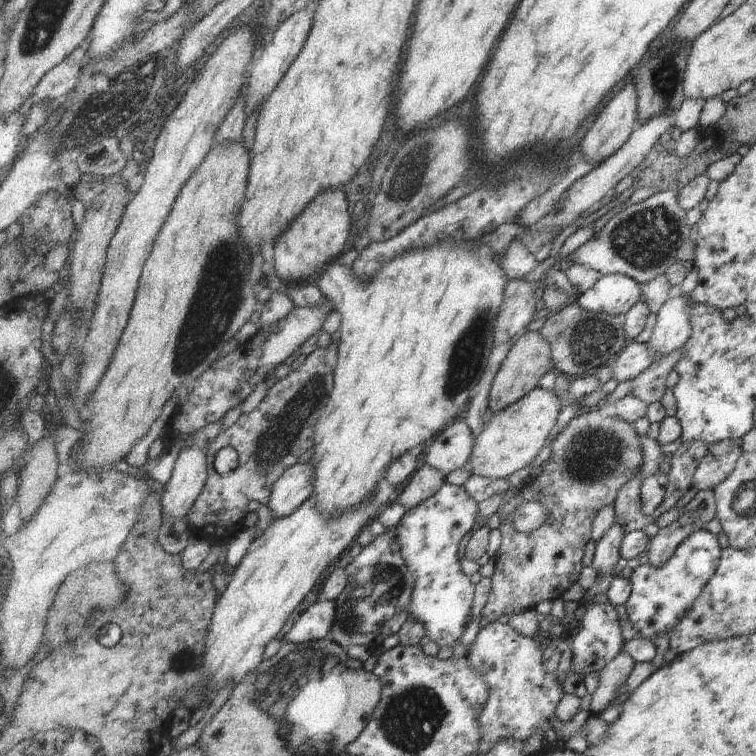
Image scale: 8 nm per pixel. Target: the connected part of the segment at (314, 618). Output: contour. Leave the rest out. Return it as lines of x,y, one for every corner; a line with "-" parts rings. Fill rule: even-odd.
318,601
311,605
284,636
284,641
305,644
327,638
335,624
336,601

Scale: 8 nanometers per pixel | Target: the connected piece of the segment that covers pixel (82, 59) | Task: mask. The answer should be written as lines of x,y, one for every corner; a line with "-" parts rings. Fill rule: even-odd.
85,46
74,50
61,64
50,70
33,90
31,104
39,102
61,101
79,84
84,66
88,62
88,51

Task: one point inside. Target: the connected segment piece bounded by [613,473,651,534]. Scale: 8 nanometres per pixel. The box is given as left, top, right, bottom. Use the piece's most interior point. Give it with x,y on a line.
628,513

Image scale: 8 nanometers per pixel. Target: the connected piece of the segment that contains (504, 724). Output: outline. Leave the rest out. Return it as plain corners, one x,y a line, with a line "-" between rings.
498,621
488,623
478,632
470,651
466,654
471,666
475,666
475,670
479,670
479,674
483,674
483,678
487,680
490,687
490,701
487,702
481,718
483,740
478,754
486,755
494,746
507,738
525,742
531,736
535,736
537,732
543,733
549,728
553,729
553,722
557,718
557,706
563,700
565,691
559,684
557,674
551,670
547,672
546,666
543,664
543,649
544,645
540,639
519,634
519,631
509,623
501,624

